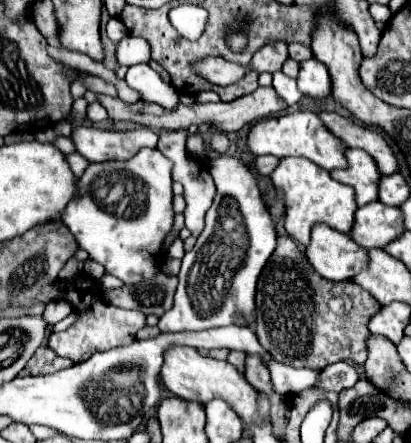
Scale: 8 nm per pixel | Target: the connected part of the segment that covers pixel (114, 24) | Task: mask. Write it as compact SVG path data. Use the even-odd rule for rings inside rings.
M110 19L106 29L108 29L108 37L110 37L115 44L117 44L122 37L126 37L126 35L128 35L126 27L124 27L124 25L122 25L118 19Z

